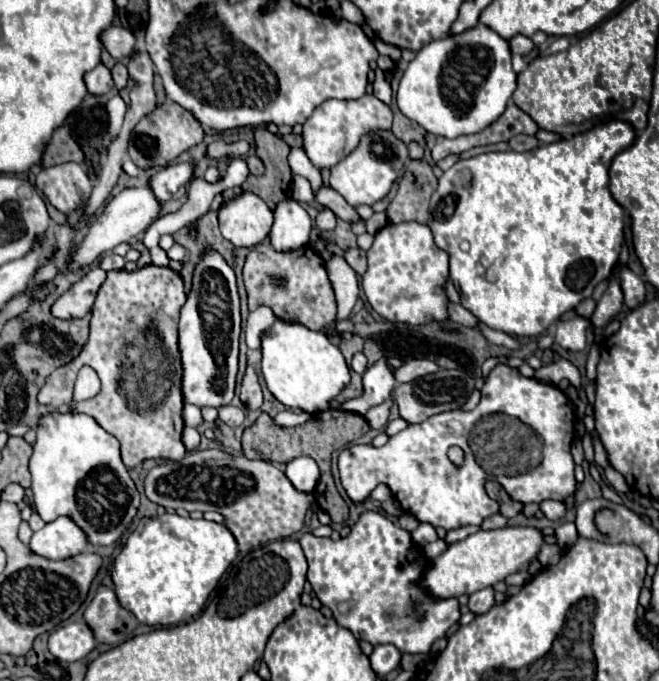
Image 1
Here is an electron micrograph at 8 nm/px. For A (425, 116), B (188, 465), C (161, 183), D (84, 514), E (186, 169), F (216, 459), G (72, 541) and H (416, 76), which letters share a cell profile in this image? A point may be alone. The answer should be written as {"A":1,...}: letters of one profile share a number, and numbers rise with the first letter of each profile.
{"A":1,"B":2,"C":3,"D":4,"E":3,"F":2,"G":5,"H":1}

